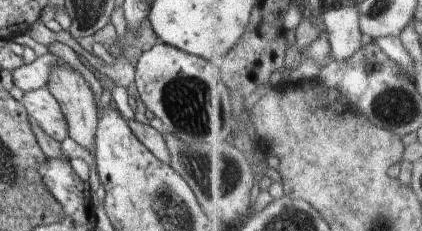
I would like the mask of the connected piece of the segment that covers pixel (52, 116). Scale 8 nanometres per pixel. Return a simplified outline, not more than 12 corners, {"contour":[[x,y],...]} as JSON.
{"contour":[[45,86],[21,103],[56,142],[68,138],[62,108]]}

